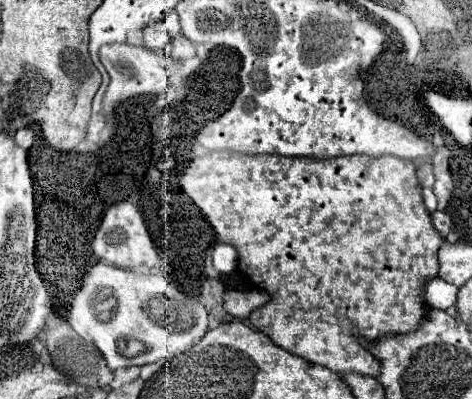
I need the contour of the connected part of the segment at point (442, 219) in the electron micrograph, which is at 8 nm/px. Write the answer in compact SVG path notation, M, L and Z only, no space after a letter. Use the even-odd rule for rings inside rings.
M433 211L431 219L433 219L435 229L445 237L449 233L449 229L451 229L451 217L447 213L443 213L443 211Z

